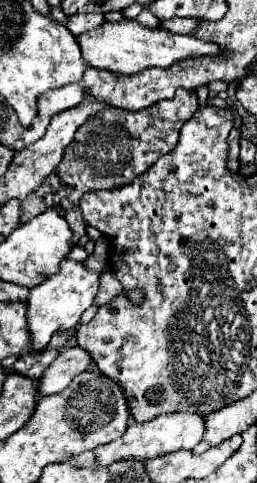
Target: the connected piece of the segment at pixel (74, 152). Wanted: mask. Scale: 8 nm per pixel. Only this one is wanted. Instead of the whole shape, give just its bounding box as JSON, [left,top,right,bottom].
[22,89,198,243]

